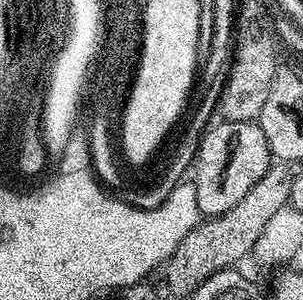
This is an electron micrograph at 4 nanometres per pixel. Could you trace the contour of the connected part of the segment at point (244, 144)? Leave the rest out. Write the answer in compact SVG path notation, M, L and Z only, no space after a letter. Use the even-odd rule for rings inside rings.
M220 121L204 133L196 153L194 184L198 195L198 207L205 218L217 217L230 211L273 164L272 152L268 149L266 135L256 121Z

